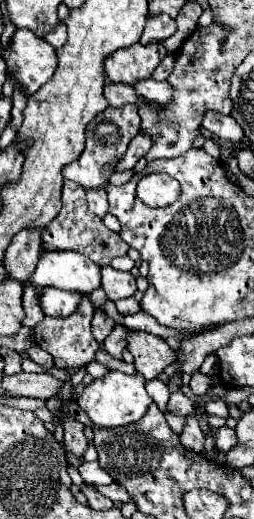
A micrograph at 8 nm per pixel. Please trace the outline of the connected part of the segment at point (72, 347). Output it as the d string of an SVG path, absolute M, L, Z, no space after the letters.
M82 295L82 301L72 315L60 319L44 317L34 327L34 341L54 357L54 367L84 367L90 361L94 361L100 343L96 343L96 339L92 337L92 327L90 327L92 315L94 315L94 305L90 301L90 295Z

